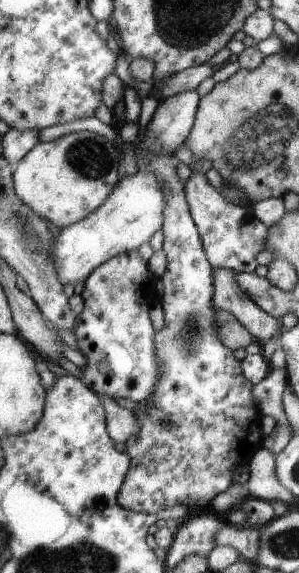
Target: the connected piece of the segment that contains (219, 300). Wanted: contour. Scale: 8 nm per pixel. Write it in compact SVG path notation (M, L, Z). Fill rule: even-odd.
M225 268L213 269L213 300L216 311L234 313L238 320L251 333L262 346L278 334L282 327L281 320L270 316L263 311L248 295L241 291L236 282L237 273Z

